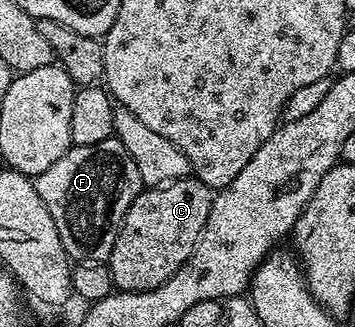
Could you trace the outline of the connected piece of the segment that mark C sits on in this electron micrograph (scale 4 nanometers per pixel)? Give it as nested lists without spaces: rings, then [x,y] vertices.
[[[194,175],[171,181],[168,185],[144,188],[133,199],[117,231],[109,258],[116,290],[140,293],[161,287],[193,255],[197,239],[209,219],[213,190]]]

